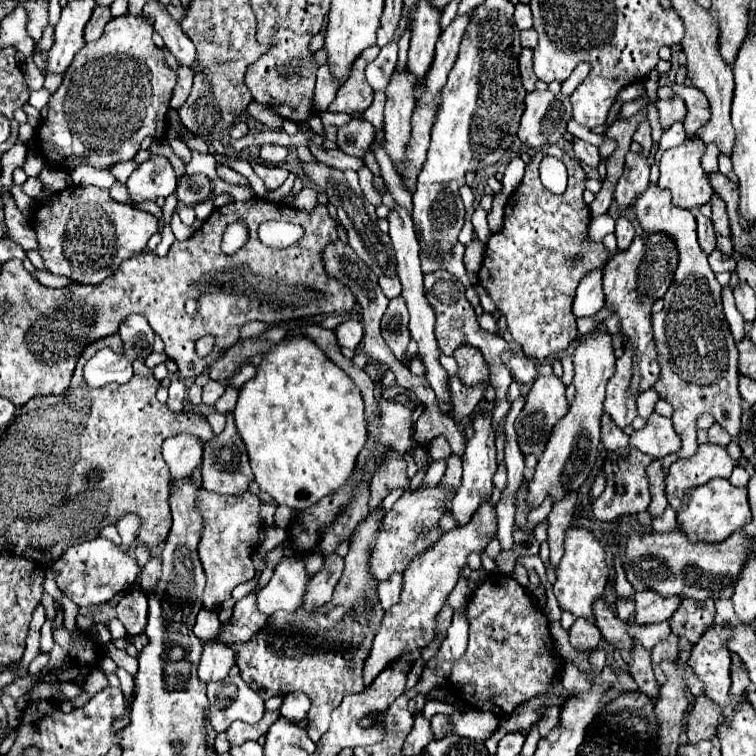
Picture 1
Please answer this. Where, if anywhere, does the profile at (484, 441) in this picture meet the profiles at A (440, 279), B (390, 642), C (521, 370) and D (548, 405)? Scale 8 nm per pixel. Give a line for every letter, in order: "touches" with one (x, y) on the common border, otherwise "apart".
A: touches (494, 437)
B: touches (473, 513)
C: apart
D: apart

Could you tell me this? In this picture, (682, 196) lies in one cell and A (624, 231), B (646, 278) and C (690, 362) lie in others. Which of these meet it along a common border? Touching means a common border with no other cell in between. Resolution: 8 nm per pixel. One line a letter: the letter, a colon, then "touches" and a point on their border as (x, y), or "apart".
A: apart
B: apart
C: touches (671, 198)

